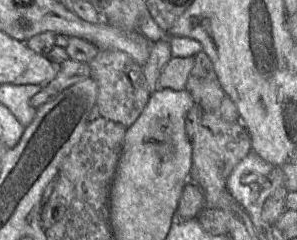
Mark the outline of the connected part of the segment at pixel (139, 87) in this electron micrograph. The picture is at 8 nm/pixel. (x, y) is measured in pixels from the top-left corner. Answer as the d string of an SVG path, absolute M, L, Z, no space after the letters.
M105 48L99 49L97 55L88 64L91 69L91 77L97 83L96 105L99 108L100 116L120 123L127 128L132 126L151 96L143 66L123 51Z

